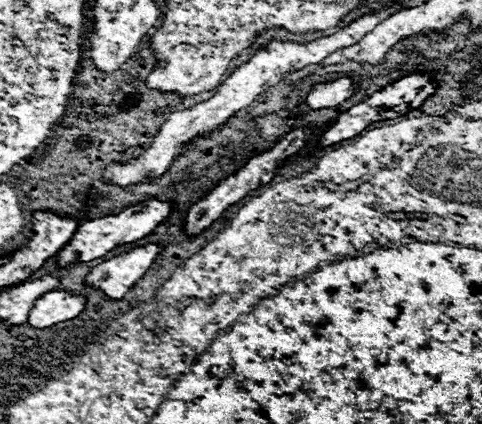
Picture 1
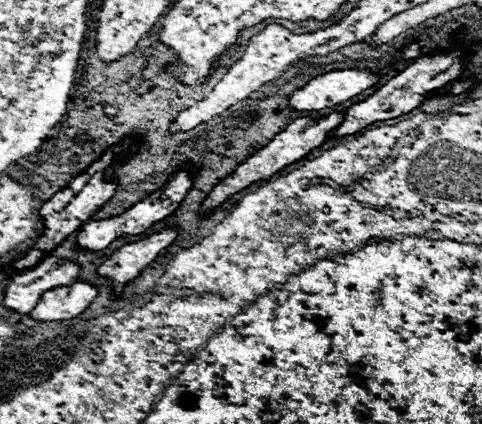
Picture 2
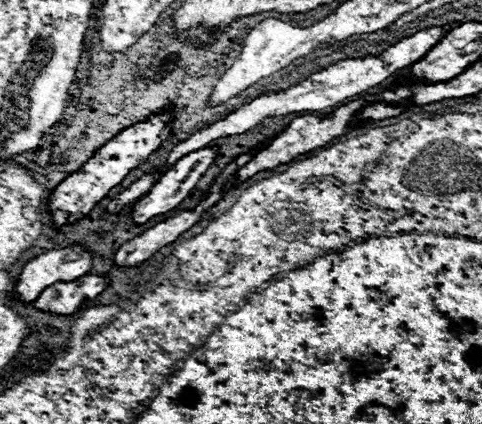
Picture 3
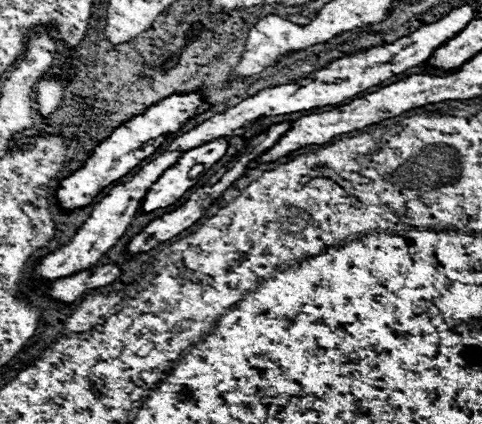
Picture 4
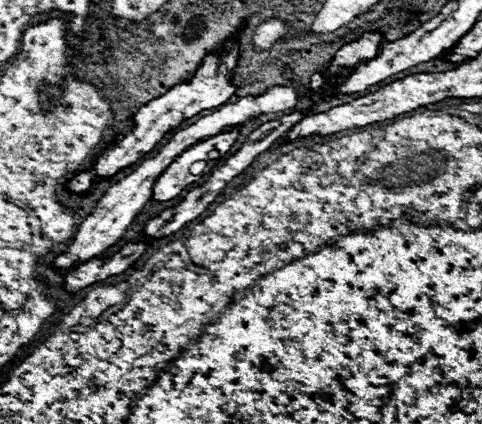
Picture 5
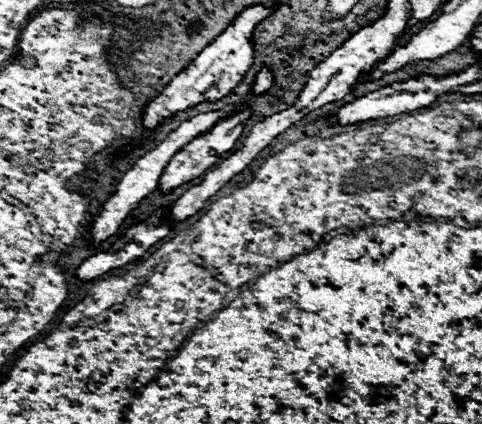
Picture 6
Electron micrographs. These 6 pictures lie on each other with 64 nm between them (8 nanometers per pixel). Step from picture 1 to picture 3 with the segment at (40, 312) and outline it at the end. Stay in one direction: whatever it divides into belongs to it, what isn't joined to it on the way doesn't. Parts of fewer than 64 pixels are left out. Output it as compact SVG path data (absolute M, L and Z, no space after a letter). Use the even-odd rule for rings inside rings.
M84 274L72 282L56 282L48 286L36 300L38 310L52 314L74 314L82 304L96 298L104 288L108 288L110 276Z

